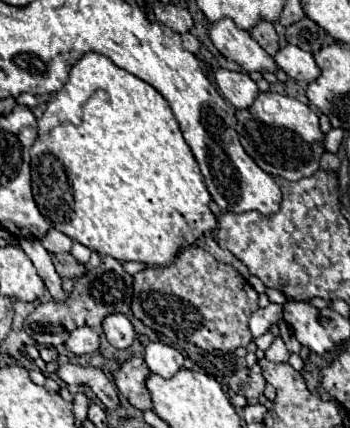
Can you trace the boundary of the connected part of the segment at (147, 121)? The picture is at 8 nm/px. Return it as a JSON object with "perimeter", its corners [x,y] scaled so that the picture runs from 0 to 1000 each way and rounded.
{"perimeter":[[[246,124],[229,143],[217,143],[217,152],[200,166],[194,194],[166,217],[154,217],[154,227],[137,236],[126,269],[109,283],[109,325],[91,339],[86,362],[91,362],[91,428],[103,437],[97,465],[103,465],[114,498],[143,516],[143,526],[154,535],[177,540],[200,558],[274,586],[286,600],[314,596],[337,610],[400,610],[417,619],[474,624],[503,605],[503,596],[526,577],[554,572],[566,558],[583,554],[583,544],[594,544],[617,530],[617,507],[594,484],[600,479],[600,451],[589,446],[583,414],[571,404],[571,390],[566,390],[543,343],[531,339],[531,329],[514,311],[509,283],[497,278],[497,264],[491,264],[480,236],[434,199],[423,199],[417,189],[383,180],[377,171],[331,157],[309,133],[297,133],[286,124]]]}

